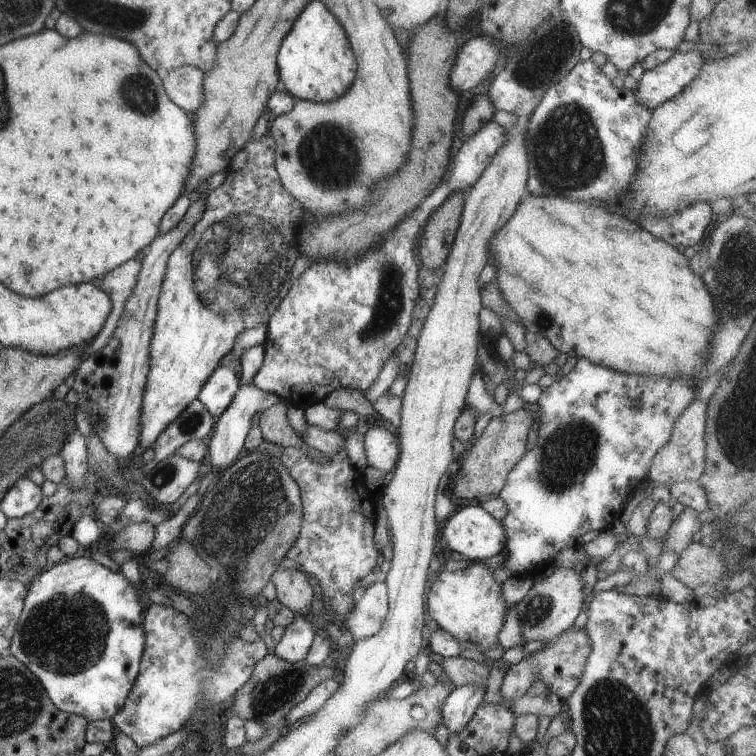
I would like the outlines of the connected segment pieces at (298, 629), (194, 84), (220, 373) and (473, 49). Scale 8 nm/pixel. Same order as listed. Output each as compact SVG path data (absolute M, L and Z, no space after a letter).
M297 616L284 628L284 634L272 650L274 656L287 663L303 660L316 636L310 628L308 616Z
M192 65L170 69L162 78L167 97L185 113L191 115L202 102L202 77L204 72Z
M217 366L201 386L196 400L205 406L211 416L217 418L229 406L239 388L238 375L233 366Z
M471 38L467 40L451 68L451 86L457 88L459 93L464 90L470 91L483 80L488 78L488 74L494 69L494 65L500 52L498 46L495 48L487 38Z

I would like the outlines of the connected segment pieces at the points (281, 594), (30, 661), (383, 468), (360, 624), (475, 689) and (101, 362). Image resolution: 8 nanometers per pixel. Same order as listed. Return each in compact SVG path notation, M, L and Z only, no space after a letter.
M278 567L269 580L275 587L275 600L280 605L293 612L302 609L310 612L314 605L311 601L311 586L305 573Z
M65 558L61 563L48 565L47 570L42 571L27 585L26 596L20 611L10 646L7 648L8 654L12 655L18 662L21 662L37 678L37 681L45 690L49 701L59 711L66 714L80 715L88 722L93 720L110 720L115 712L123 705L125 698L129 695L130 689L134 686L140 664L140 655L143 651L144 633L141 620L141 604L137 599L136 588L125 581L121 572L104 568L97 564L92 558Z
M373 426L367 429L363 435L367 465L386 474L395 467L399 457L396 435L391 434L382 426Z
M373 582L355 598L341 628L347 629L354 641L371 637L379 631L387 608L386 585L384 582Z
M467 684L451 688L440 707L440 716L449 733L463 729L469 722L477 706L482 702L485 687Z
M200 199L191 202L181 220L178 221L178 224L173 229L165 233L158 233L153 238L153 241L147 247L147 252L142 256L135 285L131 288L131 293L123 304L121 315L116 319L116 326L109 339L107 339L107 343L99 351L93 352L88 358L83 359L69 380L70 388L77 393L76 408L90 416L88 422L91 425L91 430L93 430L94 434L97 434L109 455L114 455L118 459L133 457L139 446L139 432L142 428L140 422L142 397L149 373L149 346L157 313L156 303L160 285L166 270L166 261L169 254L181 243L189 228L192 228L193 224L200 218L203 210L204 200Z

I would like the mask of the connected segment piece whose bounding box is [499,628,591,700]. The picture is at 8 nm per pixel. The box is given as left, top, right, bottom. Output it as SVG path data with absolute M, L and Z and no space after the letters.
M570 628L555 640L547 642L542 650L523 657L517 664L509 665L499 688L499 696L505 700L521 697L526 694L531 682L541 679L550 692L566 700L578 684L589 652L591 645L585 629L575 631Z

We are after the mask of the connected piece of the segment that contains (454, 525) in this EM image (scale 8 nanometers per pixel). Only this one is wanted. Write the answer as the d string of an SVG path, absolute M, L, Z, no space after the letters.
M481 505L457 508L442 522L439 530L449 549L459 553L470 563L479 563L480 560L493 557L499 554L504 546L504 529L500 521L487 514Z

